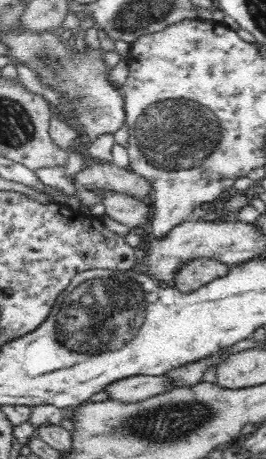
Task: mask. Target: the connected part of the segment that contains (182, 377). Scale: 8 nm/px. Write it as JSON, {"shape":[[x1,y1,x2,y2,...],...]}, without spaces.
{"shape":[[229,346,221,348,216,354,213,354,209,359,190,363,189,365,173,369,165,374,165,377,169,379,169,389,178,389,181,387,194,387,201,381,205,381,203,378,204,372,207,369,217,369,223,362,229,360,231,354,226,354,226,349,230,349]]}

